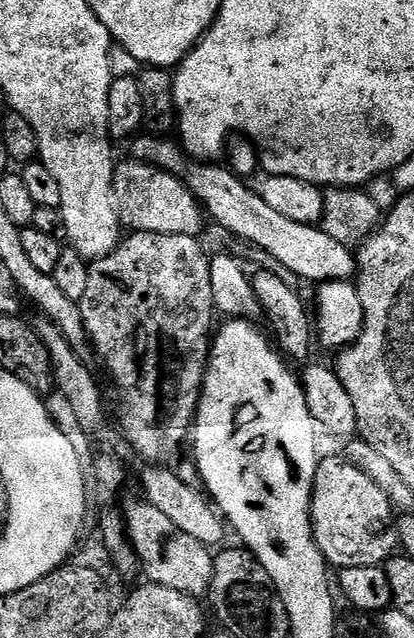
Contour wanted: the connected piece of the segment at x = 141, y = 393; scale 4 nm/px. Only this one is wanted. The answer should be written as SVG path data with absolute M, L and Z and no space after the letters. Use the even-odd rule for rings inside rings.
M135 232L131 234L131 237L124 239L120 243L119 247L115 249L114 252L111 252L108 256L100 256L94 261L89 267L89 290L85 290L85 298L81 301L78 301L79 309L83 315L83 324L87 327L87 333L91 336L94 332L107 332L107 342L96 342L95 344L105 344L102 350L97 352L98 359L104 360L107 363L107 368L111 371L111 376L115 379L115 384L119 387L119 396L123 401L119 404L119 420L117 416L117 424L121 429L122 435L125 437L125 440L128 440L141 455L147 459L146 463L151 466L167 466L172 462L171 459L175 456L175 451L183 444L183 439L188 439L189 433L192 431L193 425L195 423L195 411L199 409L199 396L203 392L203 375L207 373L207 361L211 354L211 345L213 343L213 327L211 328L211 323L214 322L215 318L217 319L217 311L214 304L213 298L213 281L211 279L211 262L212 257L207 254L206 250L199 245L200 241L194 236L178 236L177 234L153 234L152 232Z

